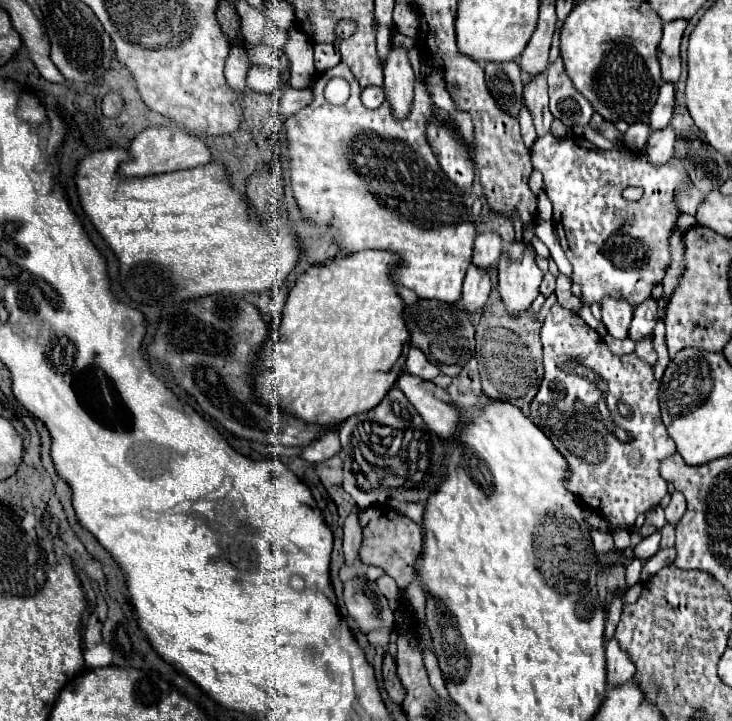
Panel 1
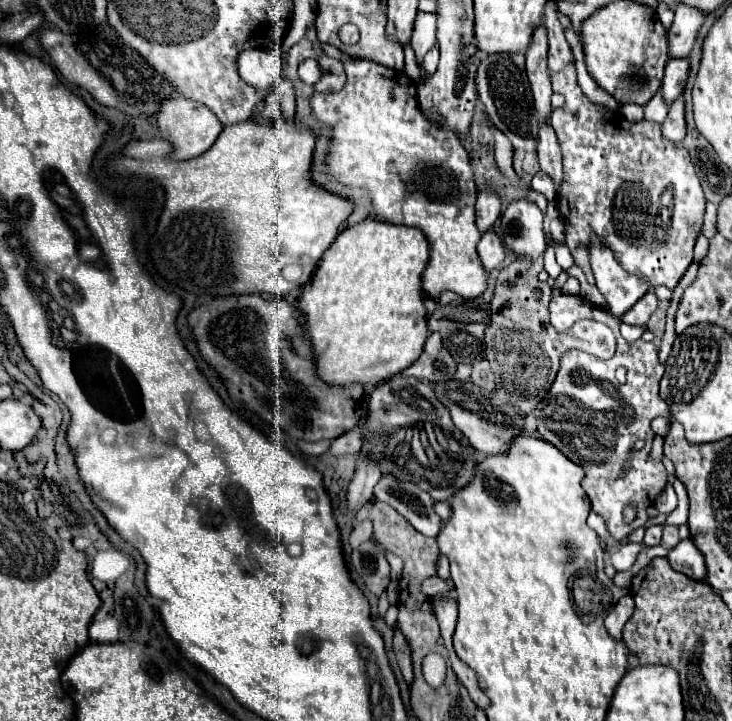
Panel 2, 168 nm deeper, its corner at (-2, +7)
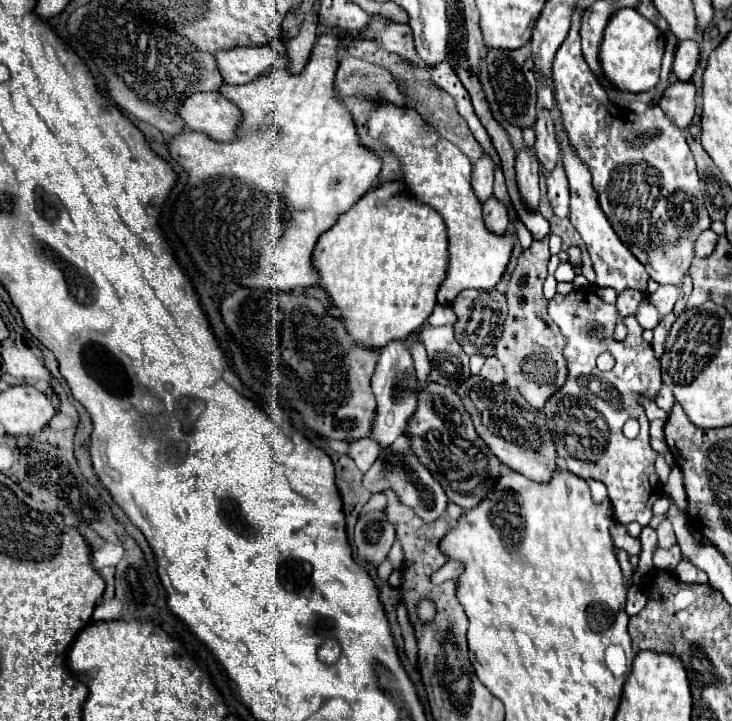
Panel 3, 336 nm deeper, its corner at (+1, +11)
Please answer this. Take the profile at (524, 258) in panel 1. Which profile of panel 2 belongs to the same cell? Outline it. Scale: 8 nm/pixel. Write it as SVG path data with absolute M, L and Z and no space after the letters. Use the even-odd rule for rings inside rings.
M525 199L511 203L501 219L501 241L519 259L535 261L547 247L539 207Z

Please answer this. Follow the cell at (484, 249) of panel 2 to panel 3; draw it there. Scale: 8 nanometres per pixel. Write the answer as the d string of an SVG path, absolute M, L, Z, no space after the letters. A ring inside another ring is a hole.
M494 195L484 201L484 221L492 233L504 233L508 227L506 207Z

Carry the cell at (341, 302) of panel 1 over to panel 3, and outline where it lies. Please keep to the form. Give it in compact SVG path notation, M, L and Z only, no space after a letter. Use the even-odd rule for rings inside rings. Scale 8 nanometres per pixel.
M388 181L360 197L338 217L334 227L318 239L314 267L318 269L322 287L344 313L342 321L348 333L366 347L384 347L386 341L406 339L432 313L436 293L448 269L446 223L430 205L420 203L412 193L408 193L402 181Z

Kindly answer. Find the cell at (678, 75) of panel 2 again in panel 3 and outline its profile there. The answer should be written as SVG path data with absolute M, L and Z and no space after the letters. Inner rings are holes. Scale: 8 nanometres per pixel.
M680 41L674 55L674 73L678 81L688 81L700 61L700 45L696 41Z

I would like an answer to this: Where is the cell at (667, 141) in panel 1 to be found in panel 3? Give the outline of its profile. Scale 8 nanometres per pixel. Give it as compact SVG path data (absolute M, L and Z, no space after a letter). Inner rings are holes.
M678 81L666 89L660 99L660 109L674 121L680 129L686 129L692 123L696 109L696 87L692 81Z

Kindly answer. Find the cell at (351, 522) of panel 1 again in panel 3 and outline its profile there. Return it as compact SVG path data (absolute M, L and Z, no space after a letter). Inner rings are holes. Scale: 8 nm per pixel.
M390 341L380 355L380 361L376 365L376 373L372 377L372 389L376 395L378 411L376 411L376 421L372 429L372 437L380 441L382 447L390 445L396 437L400 437L406 431L408 421L418 409L418 379L416 379L416 369L412 355L406 347L404 341Z

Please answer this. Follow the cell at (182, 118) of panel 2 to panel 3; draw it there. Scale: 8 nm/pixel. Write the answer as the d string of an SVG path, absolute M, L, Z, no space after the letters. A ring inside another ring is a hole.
M200 91L180 107L186 129L202 131L218 141L234 141L242 111L220 91Z

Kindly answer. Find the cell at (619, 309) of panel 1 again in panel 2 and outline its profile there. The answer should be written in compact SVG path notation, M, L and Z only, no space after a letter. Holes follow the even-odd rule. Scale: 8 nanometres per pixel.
M593 241L589 255L597 289L609 303L609 313L613 313L613 317L623 317L649 291L649 285L645 285L641 277L625 273L613 253L597 245L597 241Z

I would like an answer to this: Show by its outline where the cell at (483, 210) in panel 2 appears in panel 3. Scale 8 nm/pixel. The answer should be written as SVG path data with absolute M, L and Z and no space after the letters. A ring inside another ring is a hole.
M482 155L478 159L478 163L474 163L472 185L474 185L474 193L478 193L480 201L486 201L486 197L492 195L492 187L494 187L494 161L488 155Z

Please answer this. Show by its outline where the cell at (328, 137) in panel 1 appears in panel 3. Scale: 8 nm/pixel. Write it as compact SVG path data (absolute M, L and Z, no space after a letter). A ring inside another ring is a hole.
M382 103L382 107L370 113L368 125L370 125L370 137L390 147L398 155L400 163L404 165L402 181L414 193L414 197L434 207L448 225L450 263L448 263L448 277L444 279L444 285L438 291L438 303L452 305L452 301L464 289L494 289L508 267L514 247L514 237L494 235L484 225L482 203L478 201L470 183L470 173L472 173L470 159L462 151L458 159L456 147L444 143L444 161L440 161L436 151L440 137L424 125L424 121L418 117L418 113L414 113L414 109L400 109L396 105Z

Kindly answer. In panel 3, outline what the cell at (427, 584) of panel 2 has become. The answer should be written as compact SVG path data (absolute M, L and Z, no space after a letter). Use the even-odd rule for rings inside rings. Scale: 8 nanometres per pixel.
M448 561L442 569L438 569L438 573L434 573L432 581L434 581L434 583L440 583L440 581L448 581L448 579L458 579L462 571L464 571L464 565L462 565L462 563Z

